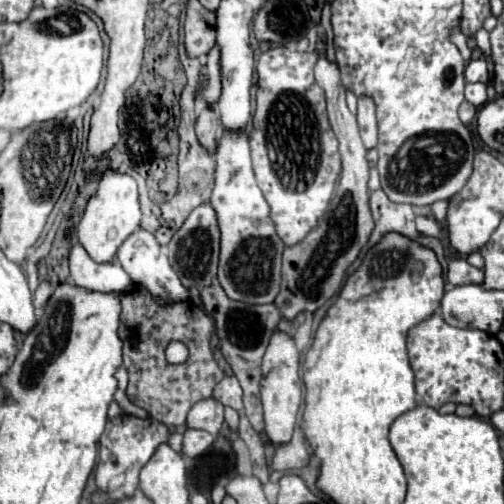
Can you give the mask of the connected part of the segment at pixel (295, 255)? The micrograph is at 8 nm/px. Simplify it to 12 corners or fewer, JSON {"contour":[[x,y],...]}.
{"contour":[[336,64],[316,80],[342,176],[318,226],[282,254],[282,318],[342,288],[374,220],[368,160]]}

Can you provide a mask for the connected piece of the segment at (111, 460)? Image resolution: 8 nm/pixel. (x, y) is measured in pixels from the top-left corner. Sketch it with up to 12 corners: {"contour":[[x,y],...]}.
{"contour":[[110,418],[96,486],[116,502],[170,430],[152,418]]}

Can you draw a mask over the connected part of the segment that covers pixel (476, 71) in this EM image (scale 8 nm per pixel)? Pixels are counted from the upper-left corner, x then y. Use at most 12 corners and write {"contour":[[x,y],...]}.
{"contour":[[484,58],[470,60],[466,66],[468,82],[488,82]]}

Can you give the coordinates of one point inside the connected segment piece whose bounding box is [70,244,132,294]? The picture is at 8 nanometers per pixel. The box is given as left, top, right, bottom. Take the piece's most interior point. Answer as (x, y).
(88, 274)

